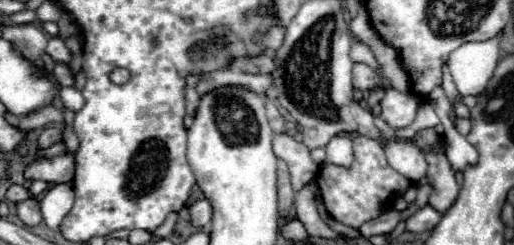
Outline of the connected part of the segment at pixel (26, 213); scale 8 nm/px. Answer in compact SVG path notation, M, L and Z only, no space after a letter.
M33 197L27 199L27 201L23 201L23 203L17 203L17 215L19 215L19 219L21 219L25 225L29 225L29 227L39 225L39 223L43 221L41 211L39 211L39 201L33 199Z

